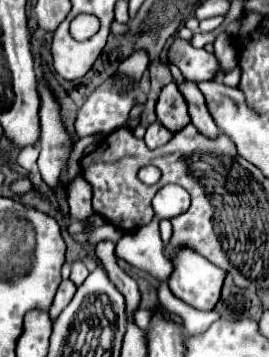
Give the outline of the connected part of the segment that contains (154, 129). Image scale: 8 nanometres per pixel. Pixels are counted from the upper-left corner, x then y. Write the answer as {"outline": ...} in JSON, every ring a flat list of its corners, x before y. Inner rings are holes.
{"outline":[[155,122,155,124,151,124,149,128,147,128,147,134,145,134,145,144,153,150,153,148,159,148,159,146,163,146,163,144,167,144,169,140,171,140,171,132,163,126,163,124,159,124,159,122]]}

